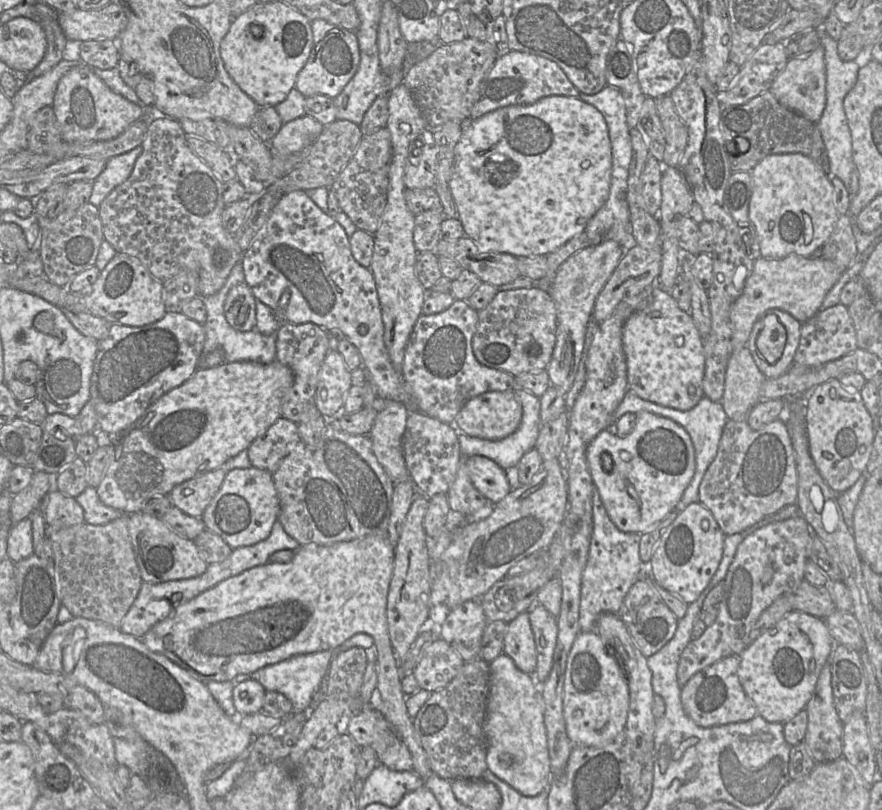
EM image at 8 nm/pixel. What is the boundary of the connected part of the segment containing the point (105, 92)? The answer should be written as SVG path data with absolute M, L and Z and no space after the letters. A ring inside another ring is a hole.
M86 64L70 69L61 77L52 107L66 141L110 140L145 117L142 107L112 91Z

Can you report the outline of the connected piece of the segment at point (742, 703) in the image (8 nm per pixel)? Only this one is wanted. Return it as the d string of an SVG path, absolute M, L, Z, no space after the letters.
M739 656L723 658L694 674L682 687L683 709L698 726L713 727L751 720L758 713L738 678Z

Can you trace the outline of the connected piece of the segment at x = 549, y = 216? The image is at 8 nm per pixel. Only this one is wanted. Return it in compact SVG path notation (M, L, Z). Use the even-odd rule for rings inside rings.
M564 95L546 96L530 105L509 105L488 112L479 118L464 122L460 139L455 147L450 190L465 235L486 251L509 253L515 257L546 256L575 235L583 232L590 218L606 202L611 180L612 150L608 127L604 116L594 106L579 97Z

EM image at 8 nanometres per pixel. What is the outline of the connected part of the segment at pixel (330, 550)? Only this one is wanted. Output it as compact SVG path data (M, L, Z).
M366 536L329 546L314 543L300 546L287 563L268 562L253 567L179 604L168 618L155 624L142 641L149 650L166 656L203 682L225 682L295 655L334 650L358 633L368 634L374 641L370 654L376 660L377 672L377 686L368 705L384 715L407 746L413 761L412 771L425 779L433 773L415 732L413 719L407 713L407 696L401 688L403 674L388 633L386 604L394 552L387 536Z

